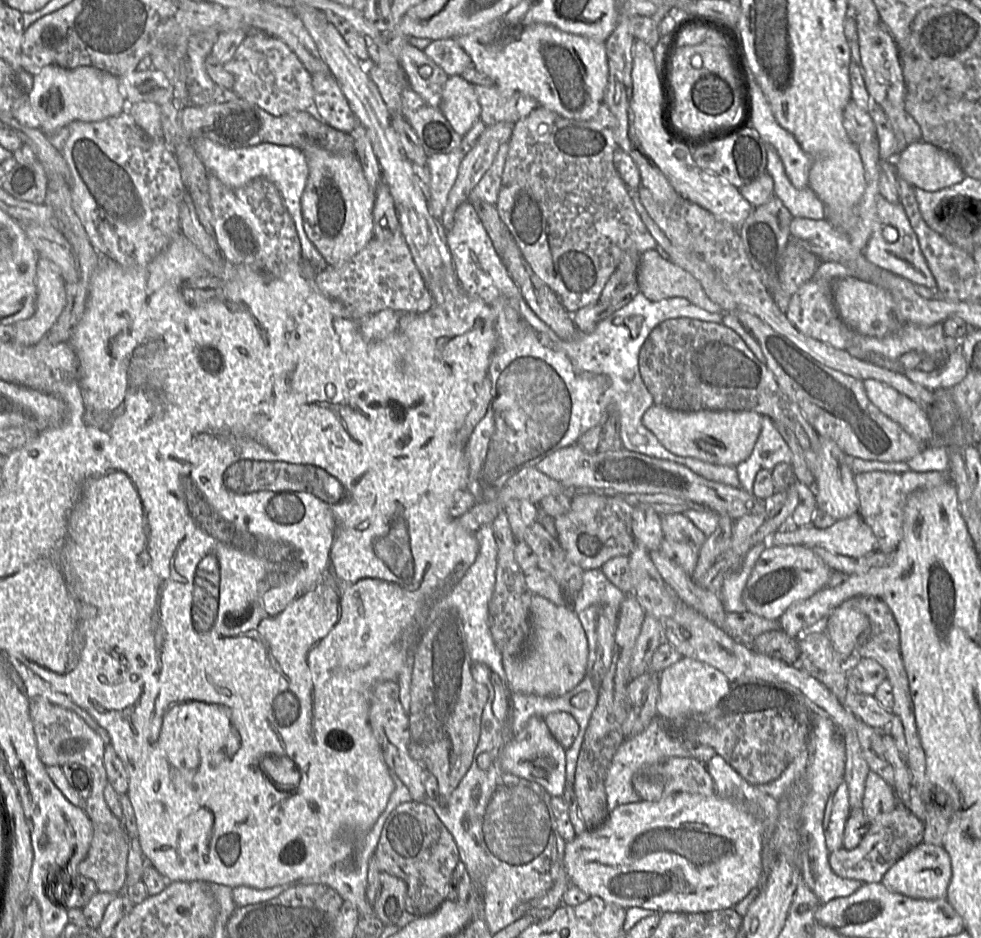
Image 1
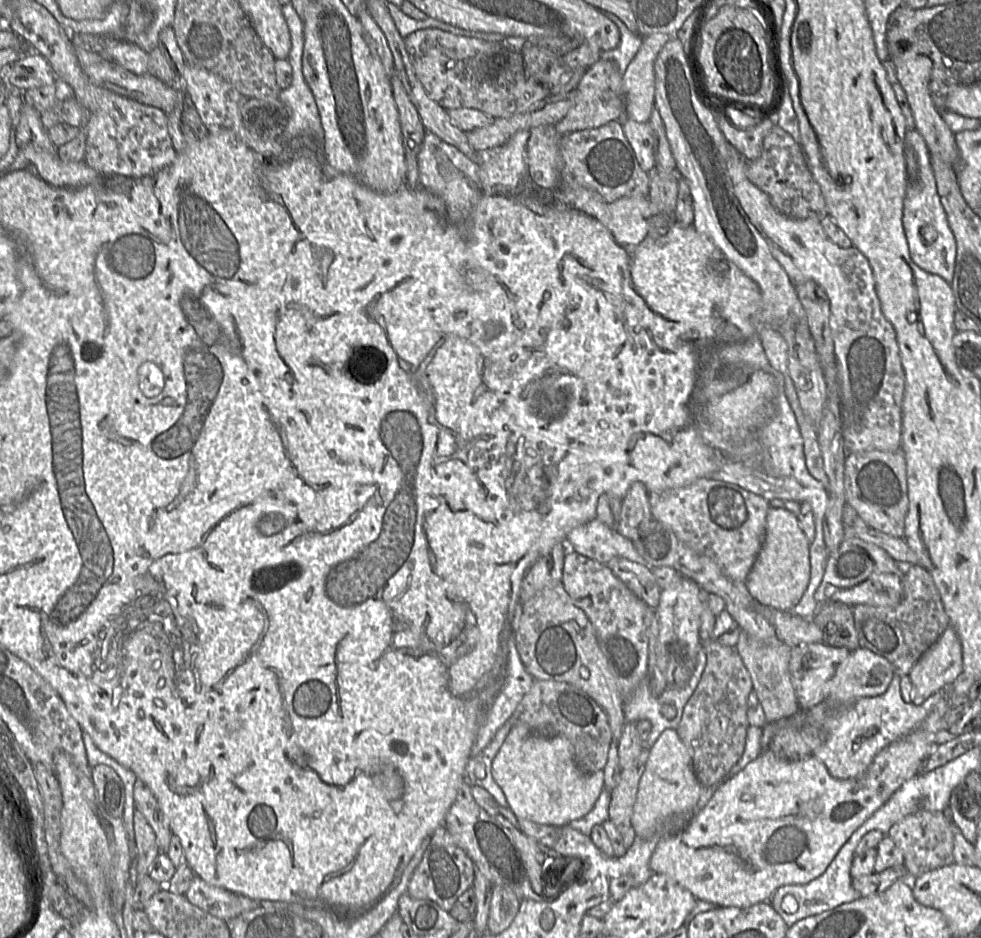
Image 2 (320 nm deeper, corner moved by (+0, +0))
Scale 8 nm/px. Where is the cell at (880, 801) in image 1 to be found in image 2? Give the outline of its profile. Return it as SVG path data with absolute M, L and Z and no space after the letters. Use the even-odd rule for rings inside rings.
M920 810L907 815L895 823L887 833L892 838L903 855L906 857L906 865L914 878L954 863L954 833L949 816L941 812Z

